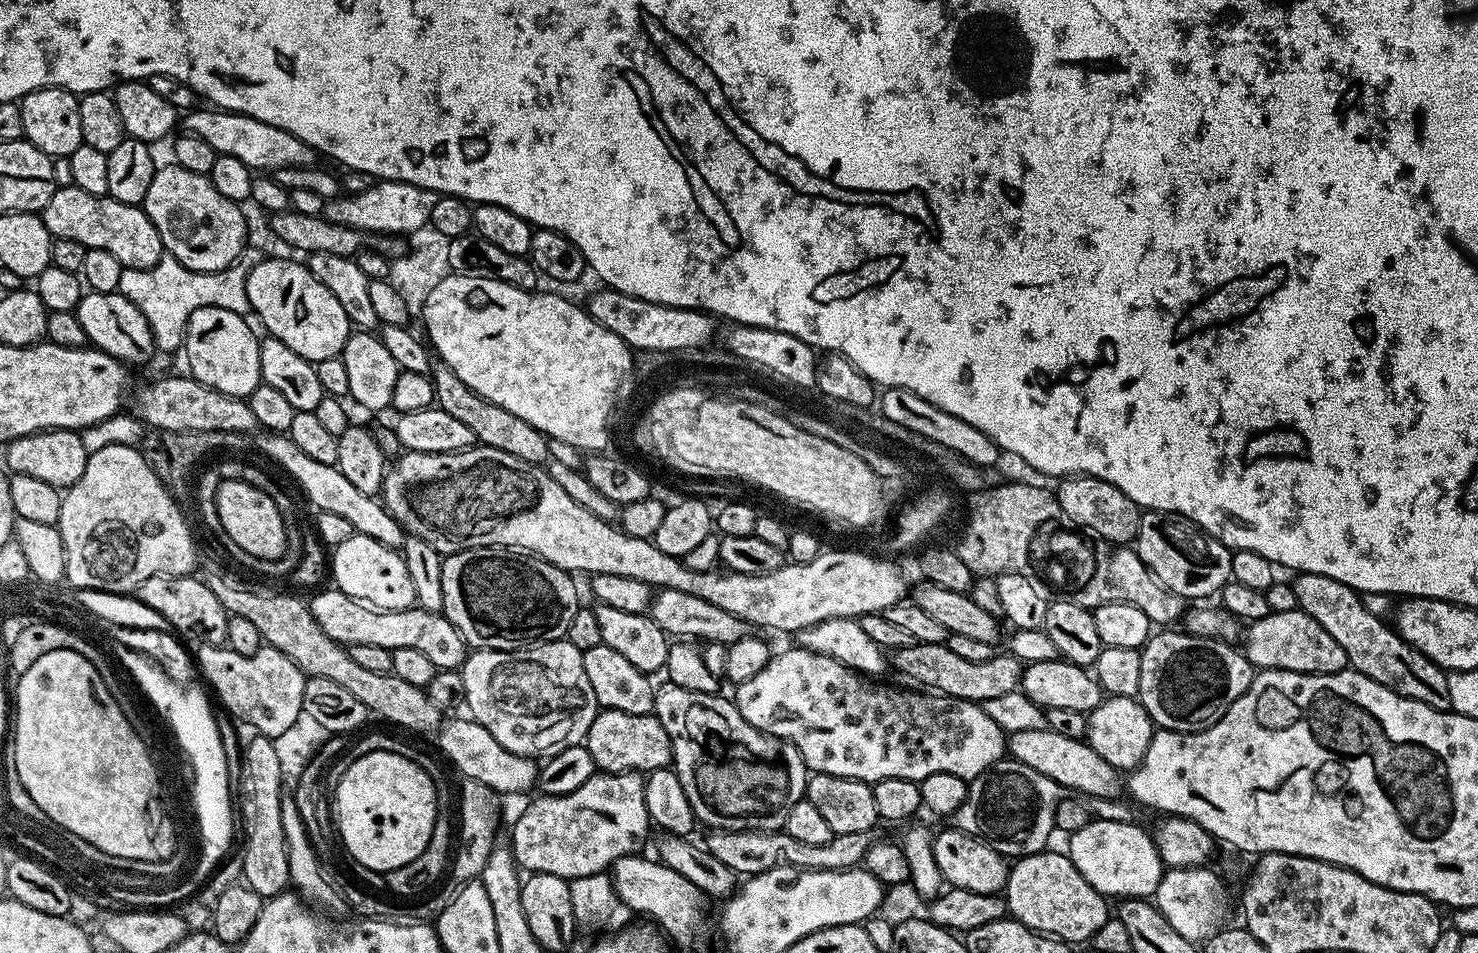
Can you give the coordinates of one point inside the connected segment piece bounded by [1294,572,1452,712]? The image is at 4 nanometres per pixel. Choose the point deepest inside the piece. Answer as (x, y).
(1371, 648)

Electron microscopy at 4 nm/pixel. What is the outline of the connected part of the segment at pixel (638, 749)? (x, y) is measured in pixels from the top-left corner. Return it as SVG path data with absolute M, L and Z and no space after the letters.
M609 708L597 711L588 731L586 747L600 772L647 774L672 764L672 743L662 722L658 722L654 714L639 716Z

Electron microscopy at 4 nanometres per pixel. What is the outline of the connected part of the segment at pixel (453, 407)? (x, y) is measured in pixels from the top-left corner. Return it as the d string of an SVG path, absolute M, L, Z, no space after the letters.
M437 367L434 372L434 383L436 386L435 403L438 407L446 410L446 414L458 418L458 422L470 426L470 430L474 430L477 441L483 447L514 454L514 458L522 458L522 462L531 464L543 465L549 459L550 441L543 432L530 426L530 422L522 422L522 418L518 418L518 414L510 414L510 410L502 410L502 406L470 391L466 382L462 382L462 378L454 375L449 368Z

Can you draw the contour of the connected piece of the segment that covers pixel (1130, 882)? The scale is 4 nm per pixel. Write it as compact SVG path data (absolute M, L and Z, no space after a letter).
M1091 819L1086 826L1082 826L1077 832L1067 837L1068 848L1066 854L1074 862L1078 874L1094 886L1100 895L1105 898L1123 898L1125 900L1143 900L1156 895L1156 887L1162 875L1160 855L1156 852L1156 841L1151 835L1148 836L1139 828L1139 823L1126 823L1118 821L1104 821Z

